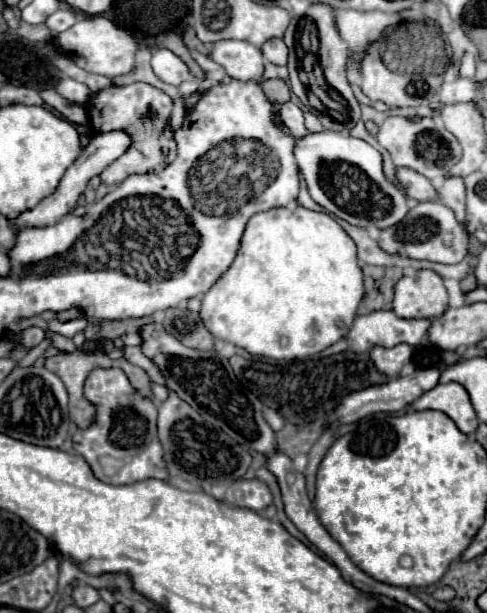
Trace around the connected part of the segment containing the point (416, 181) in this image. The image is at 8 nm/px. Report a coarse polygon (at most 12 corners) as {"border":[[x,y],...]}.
{"border":[[398,169],[398,183],[416,201],[436,201],[438,191],[424,175]]}

